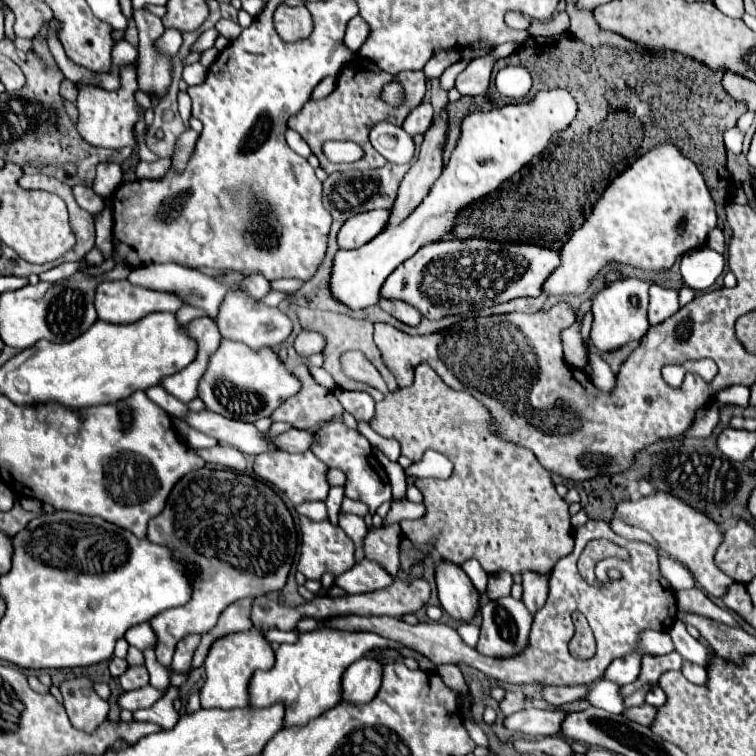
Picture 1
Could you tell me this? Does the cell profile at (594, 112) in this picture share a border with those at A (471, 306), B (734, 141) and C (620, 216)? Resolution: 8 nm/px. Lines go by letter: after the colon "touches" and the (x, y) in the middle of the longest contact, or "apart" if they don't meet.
A: touches (504, 241)
B: touches (723, 137)
C: touches (636, 159)

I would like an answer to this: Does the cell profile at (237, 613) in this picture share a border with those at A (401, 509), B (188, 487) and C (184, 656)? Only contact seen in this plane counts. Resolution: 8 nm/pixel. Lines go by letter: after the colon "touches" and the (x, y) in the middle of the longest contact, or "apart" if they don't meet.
A: apart
B: touches (224, 610)
C: touches (193, 654)

